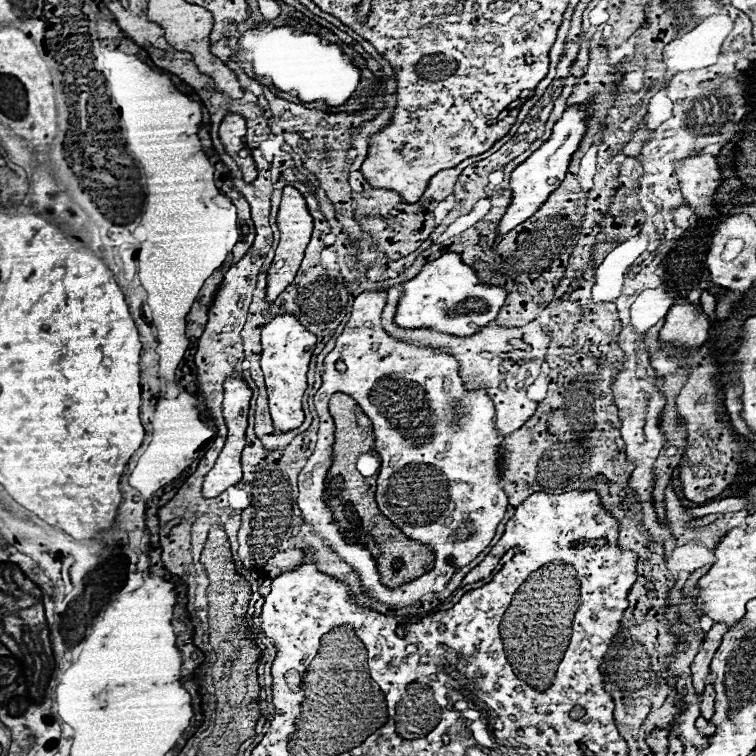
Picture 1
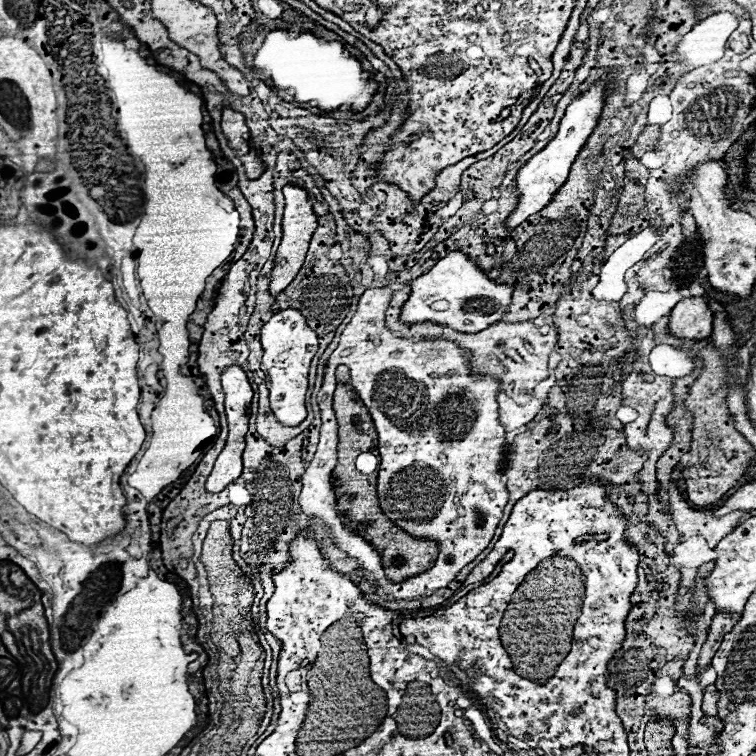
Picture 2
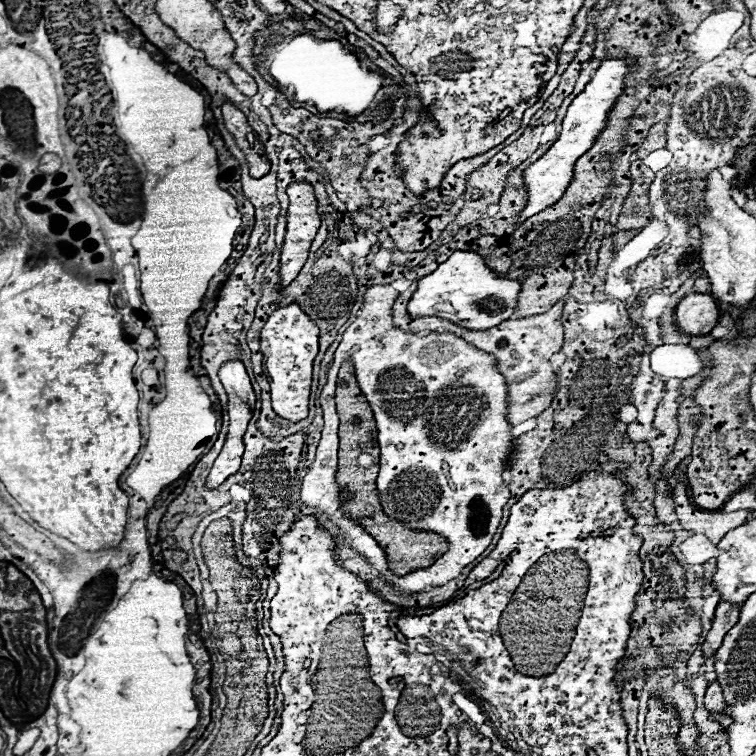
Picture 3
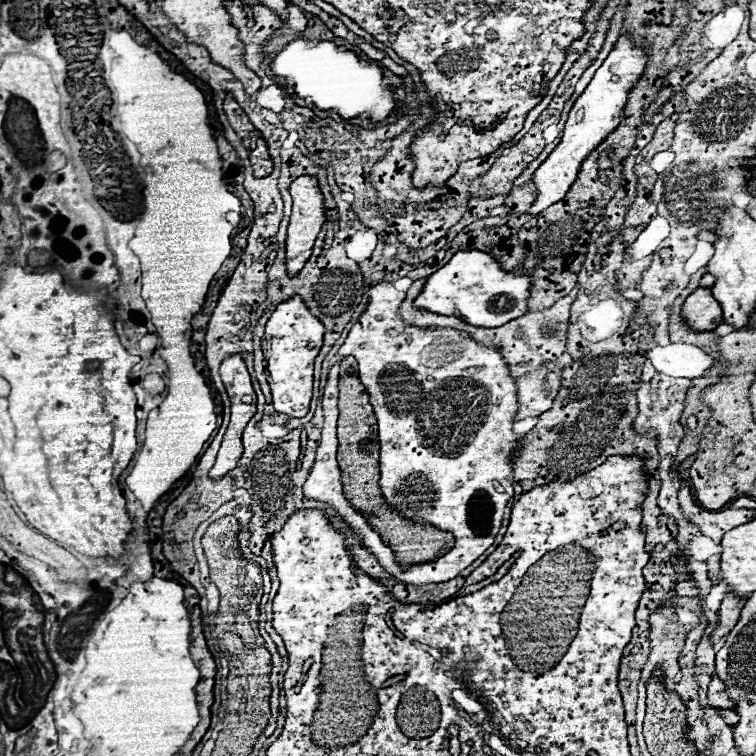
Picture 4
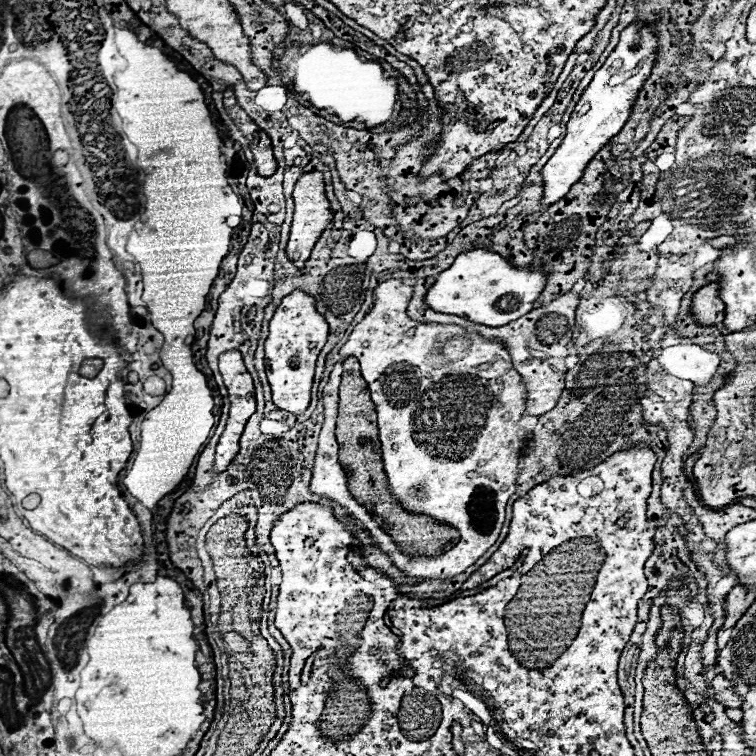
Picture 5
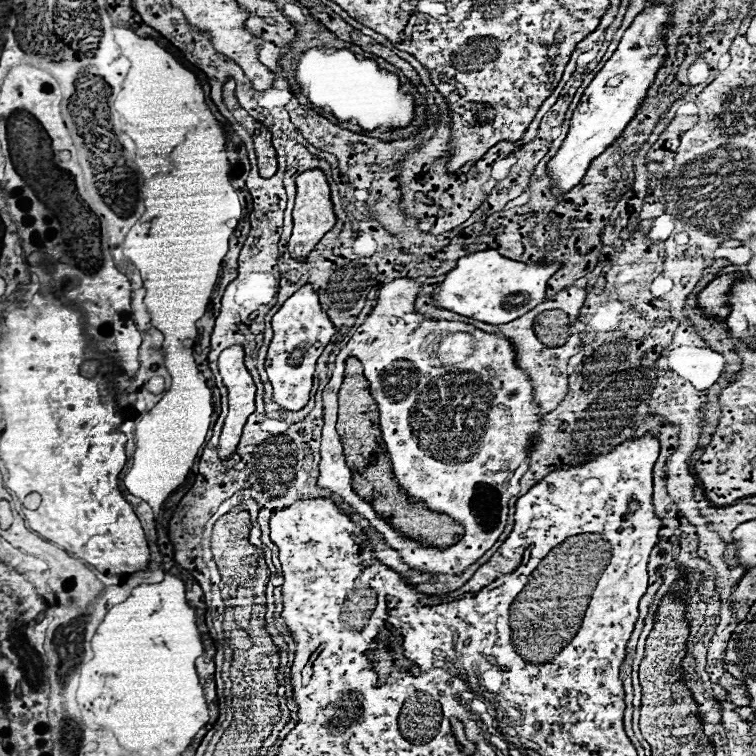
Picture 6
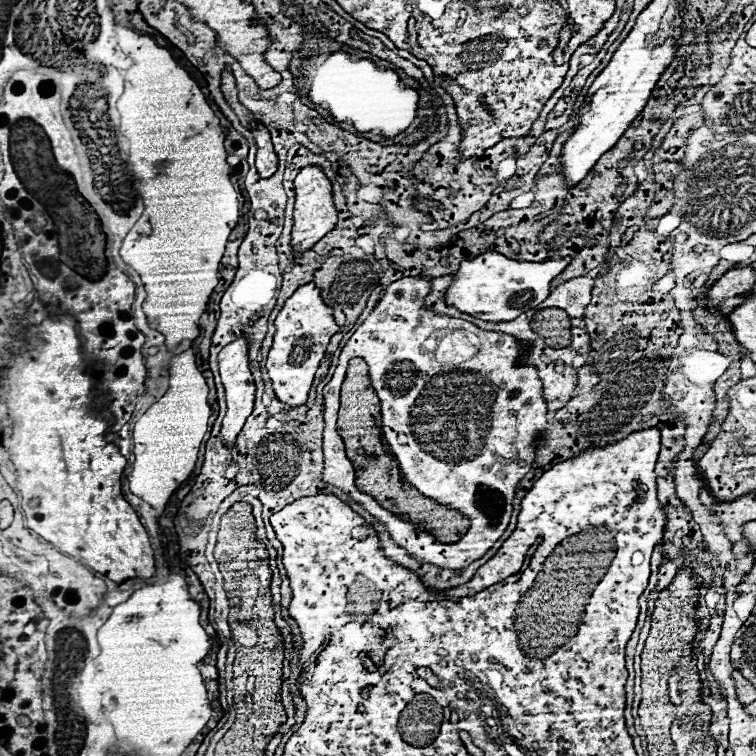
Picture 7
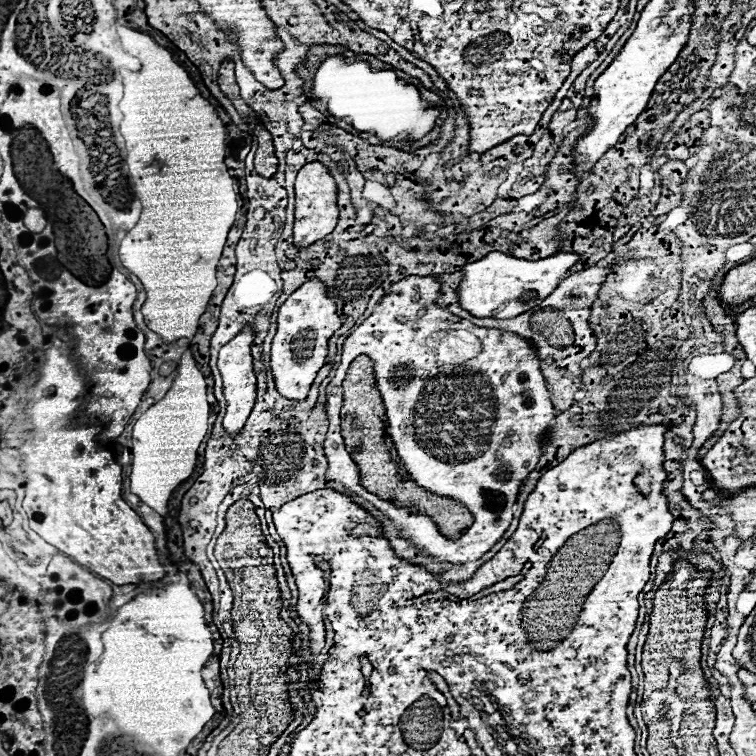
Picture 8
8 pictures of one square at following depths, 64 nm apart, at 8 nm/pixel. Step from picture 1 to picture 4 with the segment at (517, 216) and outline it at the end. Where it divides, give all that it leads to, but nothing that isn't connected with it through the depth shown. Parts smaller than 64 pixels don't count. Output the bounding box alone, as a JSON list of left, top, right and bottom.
[528,36,648,216]

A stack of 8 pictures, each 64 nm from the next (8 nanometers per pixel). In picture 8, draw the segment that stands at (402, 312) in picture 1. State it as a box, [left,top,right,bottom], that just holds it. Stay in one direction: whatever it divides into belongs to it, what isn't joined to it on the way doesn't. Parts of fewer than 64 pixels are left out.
[458,252,578,318]

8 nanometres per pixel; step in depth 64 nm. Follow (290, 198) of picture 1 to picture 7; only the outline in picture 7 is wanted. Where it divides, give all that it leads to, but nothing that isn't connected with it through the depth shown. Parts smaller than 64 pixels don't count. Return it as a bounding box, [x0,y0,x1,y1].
[292,166,336,254]

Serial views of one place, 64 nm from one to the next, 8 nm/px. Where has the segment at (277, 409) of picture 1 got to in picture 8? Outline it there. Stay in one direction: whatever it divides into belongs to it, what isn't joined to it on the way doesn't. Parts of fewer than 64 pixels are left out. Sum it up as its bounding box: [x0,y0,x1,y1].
[270,278,342,402]

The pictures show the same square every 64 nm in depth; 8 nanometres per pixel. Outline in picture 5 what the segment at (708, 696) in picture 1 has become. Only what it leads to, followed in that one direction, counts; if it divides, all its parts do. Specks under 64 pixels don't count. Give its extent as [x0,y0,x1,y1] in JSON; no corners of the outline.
[710,674,742,708]

